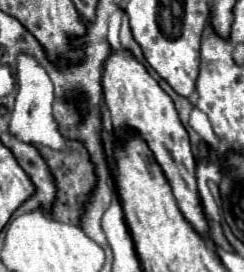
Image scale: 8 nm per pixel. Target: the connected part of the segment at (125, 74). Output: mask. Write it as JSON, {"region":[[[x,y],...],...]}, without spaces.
{"region":[[[126,49],[112,51],[106,59],[102,87],[106,105],[110,107],[114,133],[120,135],[124,129],[136,129],[148,141],[148,147],[160,163],[166,179],[170,181],[180,211],[200,235],[208,237],[208,223],[204,219],[200,195],[196,189],[196,159],[192,155],[188,133],[178,117],[172,97],[158,85],[158,81],[148,73],[148,69],[140,61],[136,61],[136,57]]]}

